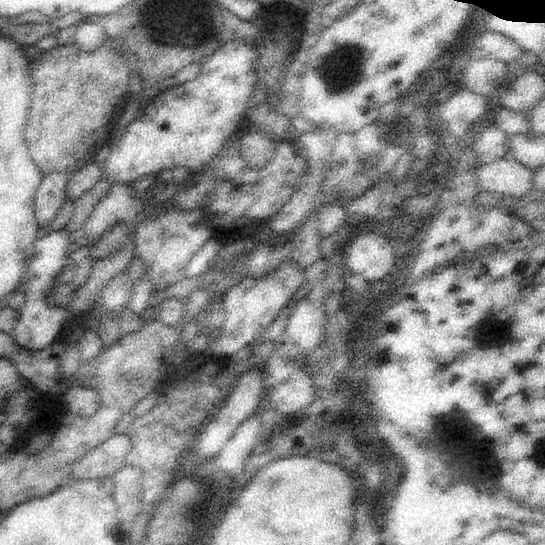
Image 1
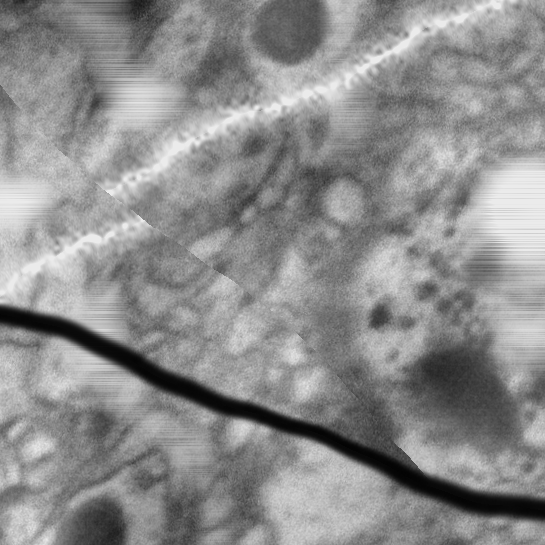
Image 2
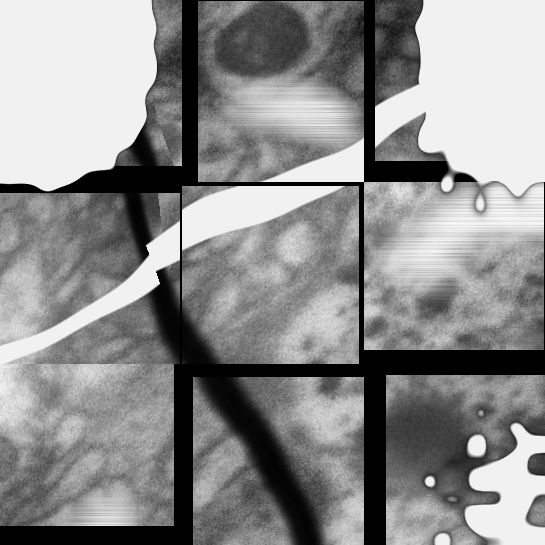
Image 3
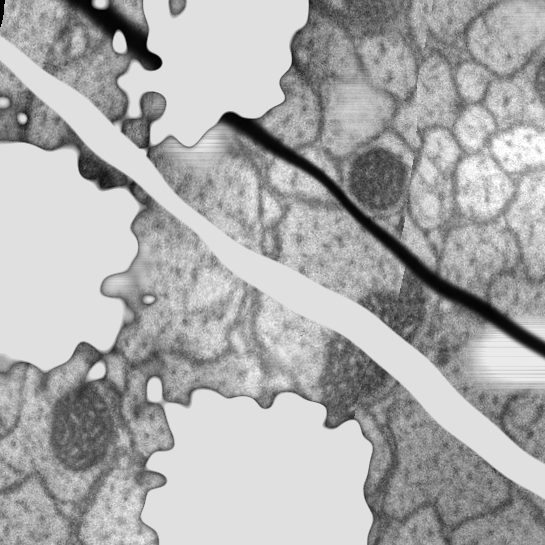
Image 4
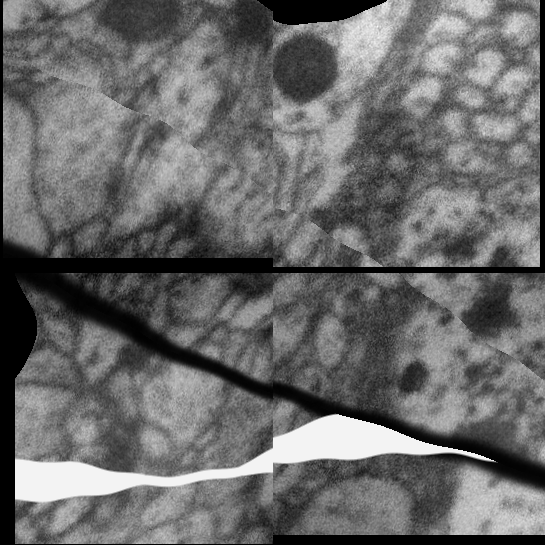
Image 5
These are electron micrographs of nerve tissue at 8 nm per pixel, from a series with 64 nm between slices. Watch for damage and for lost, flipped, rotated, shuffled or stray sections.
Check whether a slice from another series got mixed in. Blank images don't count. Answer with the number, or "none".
4

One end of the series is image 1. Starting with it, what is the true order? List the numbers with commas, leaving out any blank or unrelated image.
1, 5, 2, 3

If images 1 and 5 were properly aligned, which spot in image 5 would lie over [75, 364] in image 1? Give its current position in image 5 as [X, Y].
[140, 390]

